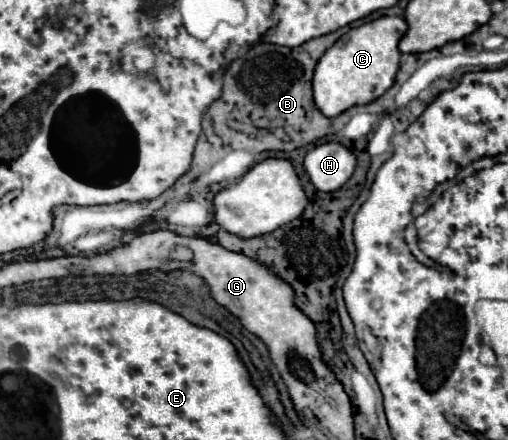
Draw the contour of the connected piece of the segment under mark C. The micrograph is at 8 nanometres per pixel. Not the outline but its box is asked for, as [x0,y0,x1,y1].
[314,17,406,117]

